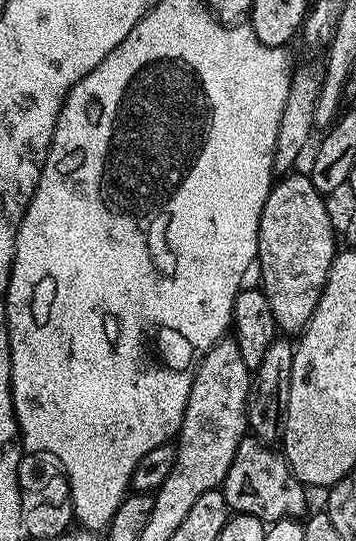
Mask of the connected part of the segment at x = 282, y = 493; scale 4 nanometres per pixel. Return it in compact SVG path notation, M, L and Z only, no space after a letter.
M246 435L238 443L224 480L222 492L229 510L233 514L245 513L254 515L265 523L296 519L304 509L305 486L296 480L288 462L279 452L267 449L260 441L255 441L252 435Z

